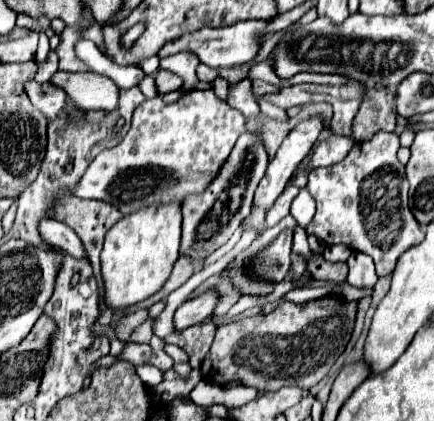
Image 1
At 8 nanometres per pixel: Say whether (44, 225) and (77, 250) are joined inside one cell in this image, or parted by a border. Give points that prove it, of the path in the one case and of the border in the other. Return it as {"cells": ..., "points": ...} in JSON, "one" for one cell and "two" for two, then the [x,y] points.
{"cells":"one","points":[[68,245]]}

